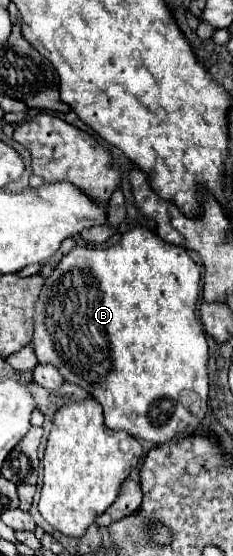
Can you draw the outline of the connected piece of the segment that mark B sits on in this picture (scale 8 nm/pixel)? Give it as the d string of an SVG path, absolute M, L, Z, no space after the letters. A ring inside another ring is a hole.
M132 227L122 237L110 245L110 247L74 247L68 255L62 257L58 267L52 271L52 275L46 279L46 285L42 287L40 299L36 301L34 309L34 335L32 335L32 347L36 353L36 359L40 365L50 363L54 365L68 383L76 383L82 389L86 389L94 399L100 401L104 407L104 421L106 427L114 431L126 431L132 437L146 439L150 443L164 443L180 437L194 435L200 427L200 421L204 419L208 411L208 341L200 317L196 315L196 301L200 293L200 267L190 259L184 247L172 245L162 241L156 233L152 233L146 227Z

